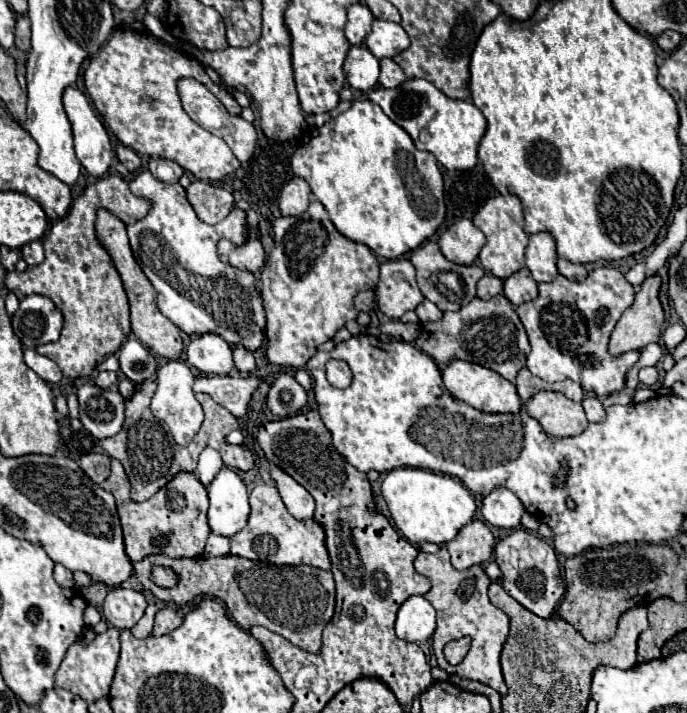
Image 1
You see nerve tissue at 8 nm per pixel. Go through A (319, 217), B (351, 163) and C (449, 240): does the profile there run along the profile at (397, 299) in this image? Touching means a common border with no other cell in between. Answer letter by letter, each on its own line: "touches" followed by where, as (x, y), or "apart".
A: touches (378, 276)
B: touches (393, 259)
C: apart

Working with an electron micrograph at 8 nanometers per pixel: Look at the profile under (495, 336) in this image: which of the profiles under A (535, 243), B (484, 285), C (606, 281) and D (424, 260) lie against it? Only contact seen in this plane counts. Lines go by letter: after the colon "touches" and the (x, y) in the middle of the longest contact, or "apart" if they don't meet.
A: apart
B: touches (488, 299)
C: touches (526, 334)
D: touches (461, 307)

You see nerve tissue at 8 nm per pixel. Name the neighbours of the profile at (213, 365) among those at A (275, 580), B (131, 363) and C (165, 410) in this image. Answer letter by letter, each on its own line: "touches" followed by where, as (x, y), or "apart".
A: apart
B: apart
C: touches (189, 366)

